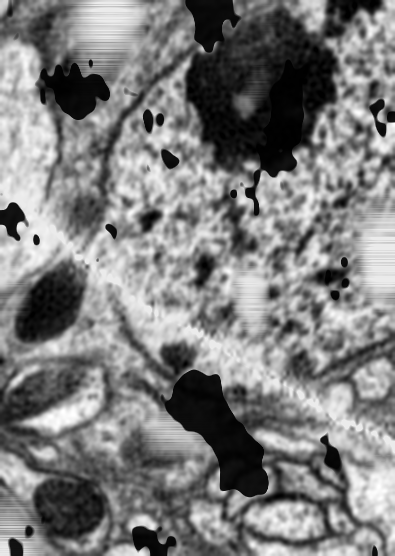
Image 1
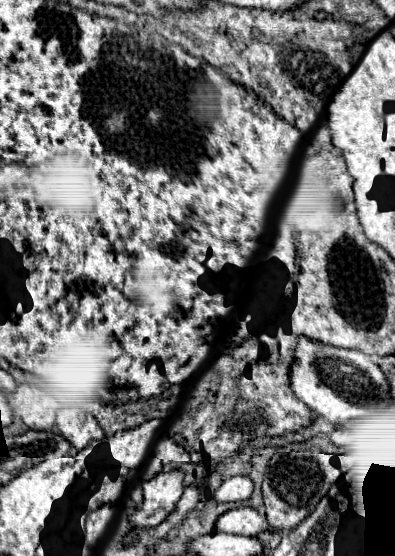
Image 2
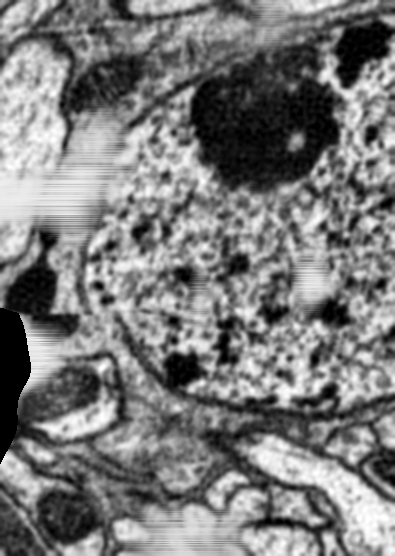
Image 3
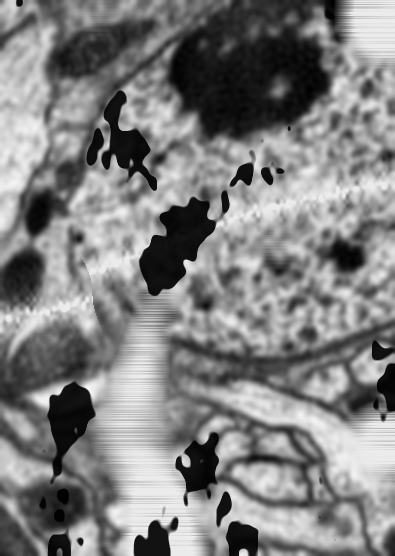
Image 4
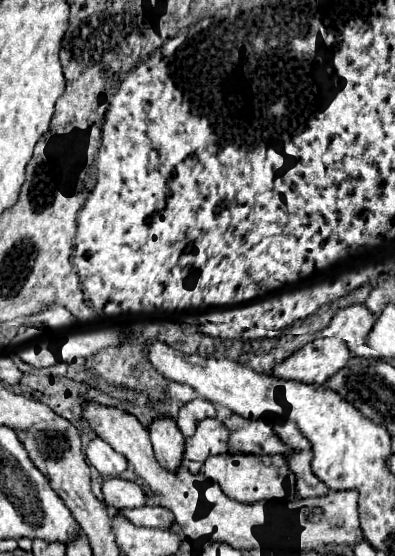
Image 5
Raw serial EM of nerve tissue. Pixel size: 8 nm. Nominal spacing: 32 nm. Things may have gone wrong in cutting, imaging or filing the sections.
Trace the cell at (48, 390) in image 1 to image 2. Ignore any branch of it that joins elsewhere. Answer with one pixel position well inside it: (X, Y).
(338, 385)

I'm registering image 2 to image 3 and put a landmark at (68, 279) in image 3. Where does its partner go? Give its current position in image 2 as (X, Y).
(311, 257)

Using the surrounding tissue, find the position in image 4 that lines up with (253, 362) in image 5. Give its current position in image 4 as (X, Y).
(270, 379)

